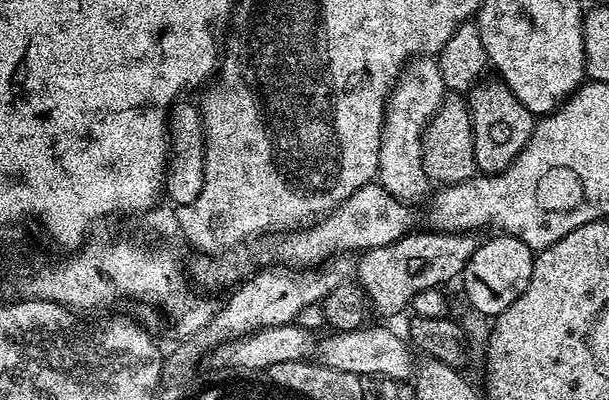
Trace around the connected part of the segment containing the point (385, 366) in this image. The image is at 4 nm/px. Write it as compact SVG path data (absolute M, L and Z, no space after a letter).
M364 325L355 331L336 331L328 334L328 339L320 338L317 343L318 362L329 369L348 370L360 377L410 380L413 375L413 351L408 340L387 327L371 326Z

